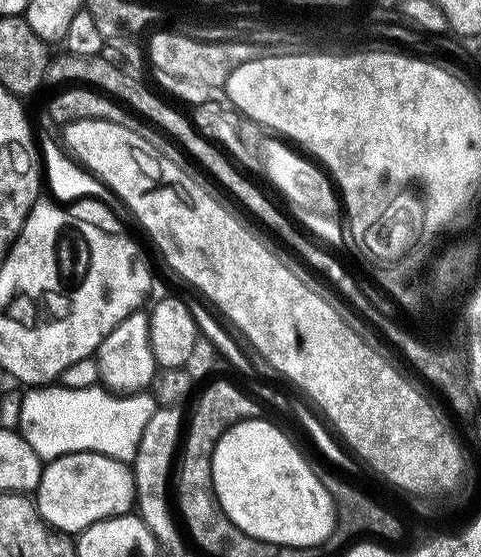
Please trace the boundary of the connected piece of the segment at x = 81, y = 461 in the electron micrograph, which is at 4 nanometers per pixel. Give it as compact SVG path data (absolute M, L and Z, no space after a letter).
M70 452L42 465L33 499L51 527L78 534L99 520L130 513L135 504L135 477L124 461L112 456L100 452Z

